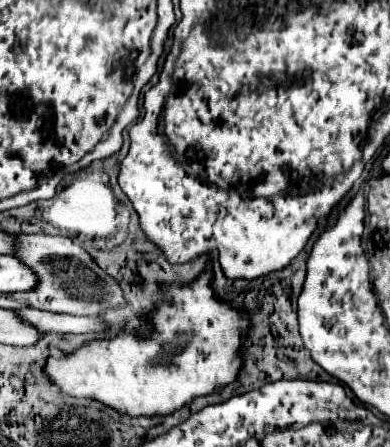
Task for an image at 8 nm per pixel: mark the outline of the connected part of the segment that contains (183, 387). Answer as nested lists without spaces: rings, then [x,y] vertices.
[[[207,261],[205,269],[191,283],[161,283],[161,291],[167,299],[153,305],[147,311],[147,325],[151,329],[149,335],[141,335],[137,329],[119,331],[111,339],[93,339],[83,343],[73,353],[63,353],[57,347],[49,347],[49,357],[45,363],[45,373],[49,381],[59,387],[63,395],[69,397],[85,397],[99,401],[121,415],[127,417],[165,417],[173,415],[195,397],[217,393],[229,383],[237,381],[239,371],[245,363],[245,341],[249,339],[249,315],[241,313],[215,295],[213,287],[213,267]]]

